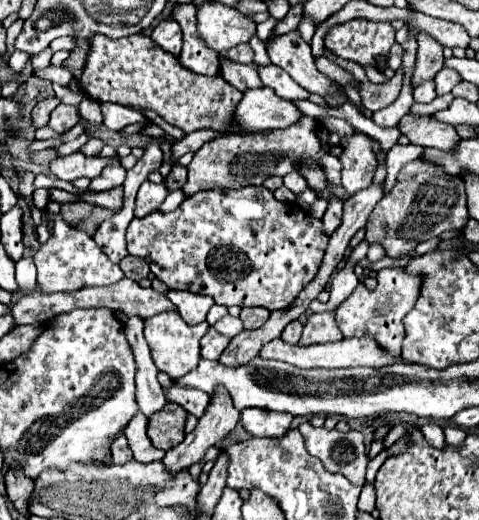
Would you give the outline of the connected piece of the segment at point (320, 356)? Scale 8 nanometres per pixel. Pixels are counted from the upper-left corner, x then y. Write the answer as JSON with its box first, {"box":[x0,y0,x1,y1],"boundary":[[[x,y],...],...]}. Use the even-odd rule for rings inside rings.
{"box":[260,338,404,368],"boundary":[[[274,338],[264,348],[260,350],[262,358],[272,358],[272,360],[282,360],[286,364],[294,364],[298,368],[348,368],[348,366],[368,366],[368,368],[382,368],[382,366],[392,366],[394,362],[404,362],[402,356],[394,358],[392,354],[386,354],[378,346],[374,338],[344,338],[342,342],[332,342],[332,344],[318,344],[318,346],[298,346],[298,344],[286,344],[282,338]]]}

